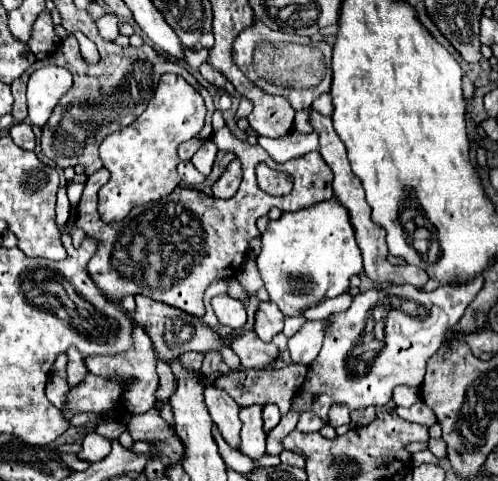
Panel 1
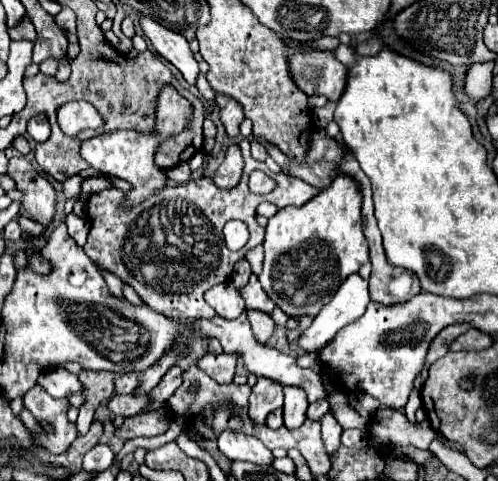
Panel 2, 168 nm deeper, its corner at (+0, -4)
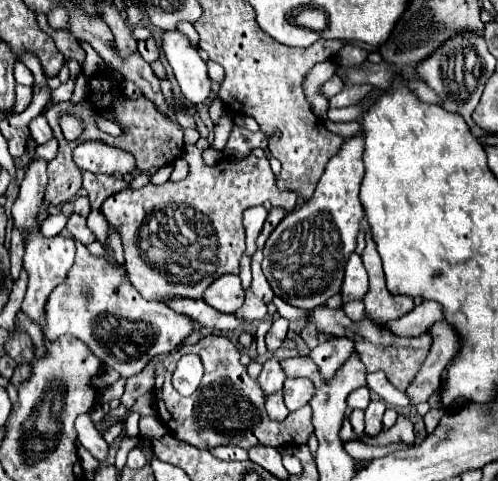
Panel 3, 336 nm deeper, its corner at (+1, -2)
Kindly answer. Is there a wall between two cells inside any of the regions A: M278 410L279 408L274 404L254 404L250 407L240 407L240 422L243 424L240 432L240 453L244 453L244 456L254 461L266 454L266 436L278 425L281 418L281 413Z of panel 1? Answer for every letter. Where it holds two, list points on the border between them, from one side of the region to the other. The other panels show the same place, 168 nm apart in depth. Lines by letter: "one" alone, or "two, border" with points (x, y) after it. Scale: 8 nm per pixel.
A: two, border (264, 404), (261, 413), (262, 428), (267, 433)

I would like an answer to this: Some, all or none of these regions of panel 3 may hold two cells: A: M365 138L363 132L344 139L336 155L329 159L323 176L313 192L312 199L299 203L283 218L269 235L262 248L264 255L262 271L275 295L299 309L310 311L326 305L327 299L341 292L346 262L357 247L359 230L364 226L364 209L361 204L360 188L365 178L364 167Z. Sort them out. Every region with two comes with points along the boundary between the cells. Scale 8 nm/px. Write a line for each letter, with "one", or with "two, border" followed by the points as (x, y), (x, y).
A: one

